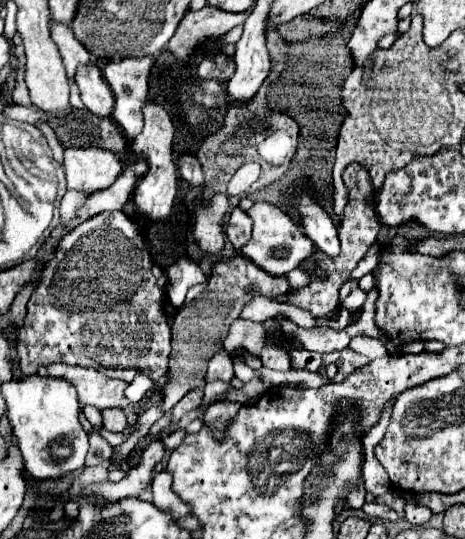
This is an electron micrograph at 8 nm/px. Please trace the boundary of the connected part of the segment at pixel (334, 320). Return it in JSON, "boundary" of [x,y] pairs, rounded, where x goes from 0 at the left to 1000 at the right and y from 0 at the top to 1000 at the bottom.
{"boundary":[[[738,568],[733,571],[725,571],[725,579],[716,579],[712,583],[712,590],[703,590],[703,594],[695,594],[695,590],[673,590],[673,597],[677,597],[677,605],[708,605],[708,609],[716,609],[716,612],[742,612],[755,597],[759,597],[759,583],[755,579],[746,579]]]}

